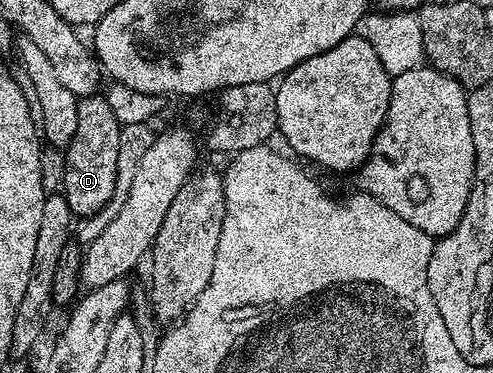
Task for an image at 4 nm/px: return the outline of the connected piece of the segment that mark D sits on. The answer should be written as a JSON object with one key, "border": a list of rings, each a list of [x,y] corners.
{"border":[[[103,94],[85,95],[77,98],[78,105],[78,126],[74,129],[74,137],[70,142],[64,155],[64,188],[62,194],[73,216],[87,217],[98,213],[98,209],[102,209],[102,205],[106,205],[106,201],[110,201],[110,197],[114,197],[114,181],[118,177],[118,141],[120,140],[120,129],[122,119],[116,116],[116,111],[103,99]]]}

